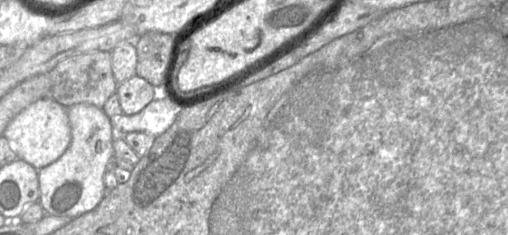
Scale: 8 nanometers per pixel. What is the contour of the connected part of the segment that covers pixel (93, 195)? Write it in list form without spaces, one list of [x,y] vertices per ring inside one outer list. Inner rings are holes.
[[[79,103],[68,107],[67,113],[71,128],[71,143],[59,159],[38,170],[38,202],[46,215],[76,218],[93,210],[106,195],[103,177],[108,164],[114,160],[113,141],[119,134],[102,108]]]

